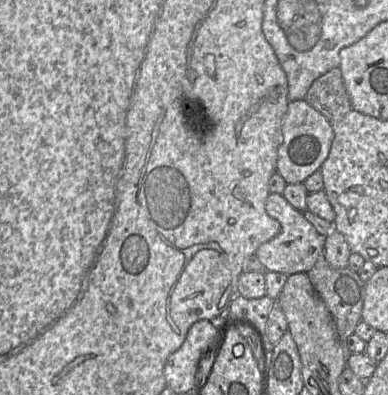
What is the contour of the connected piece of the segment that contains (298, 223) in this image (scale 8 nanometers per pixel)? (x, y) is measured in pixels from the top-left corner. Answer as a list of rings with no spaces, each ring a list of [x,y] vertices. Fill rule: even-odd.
[[[270,193],[266,199],[265,210],[281,226],[280,232],[269,241],[262,243],[255,252],[266,271],[285,275],[308,272],[315,265],[319,255],[324,253],[325,237],[320,235],[304,217],[303,212],[294,208],[282,194]]]

